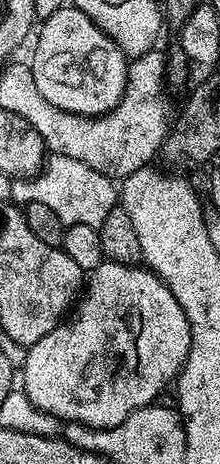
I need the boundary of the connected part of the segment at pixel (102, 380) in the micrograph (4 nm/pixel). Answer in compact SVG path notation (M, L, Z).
M102 260L99 263L99 266L91 274L89 271L88 285L73 311L75 314L71 313L69 317L59 322L56 328L52 328L52 332L48 332L48 336L44 336L44 340L36 340L36 344L32 344L25 351L26 363L23 366L21 363L20 366L20 386L26 391L28 400L32 400L32 404L36 404L36 408L62 419L63 422L79 422L81 426L107 430L123 422L129 414L136 412L141 406L151 405L157 399L154 397L169 382L171 385L172 380L177 379L178 375L182 373L182 366L186 363L186 357L190 351L190 325L184 316L184 308L180 308L180 304L176 304L176 296L172 296L172 292L153 270L142 264L125 266L109 260Z

